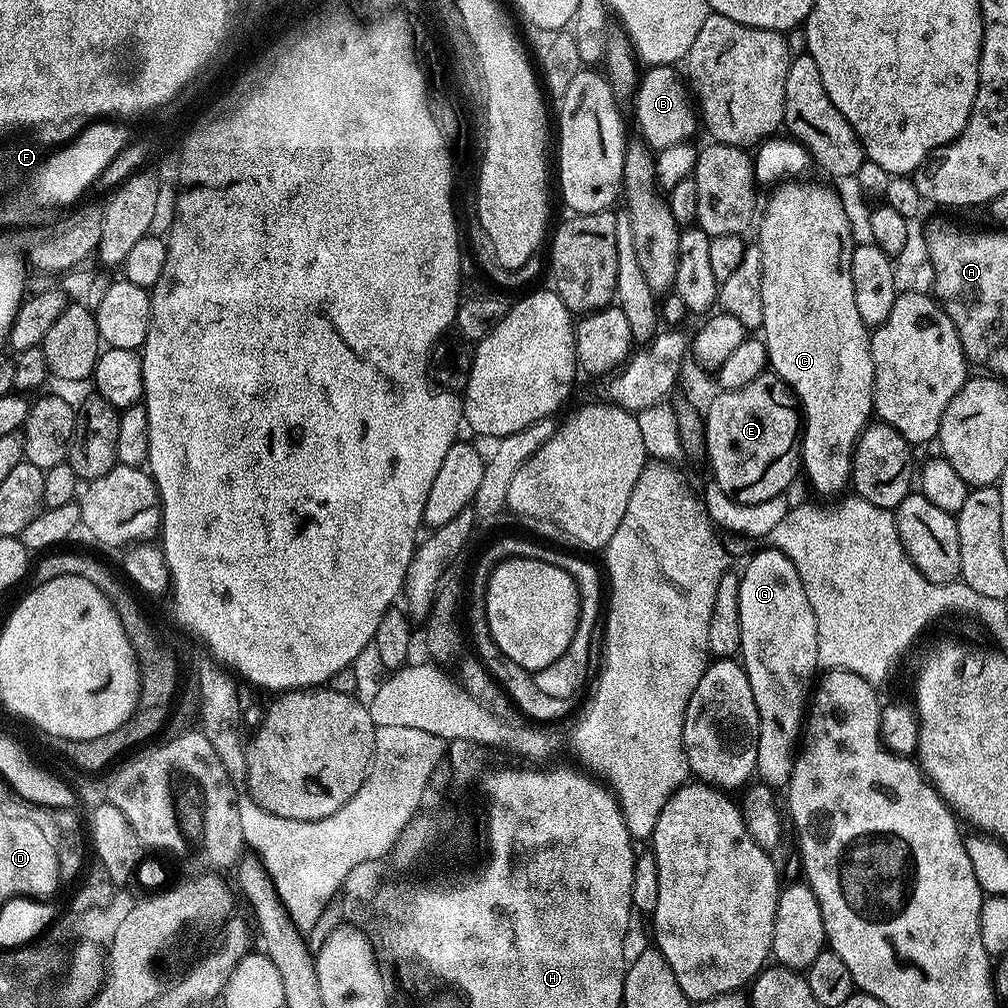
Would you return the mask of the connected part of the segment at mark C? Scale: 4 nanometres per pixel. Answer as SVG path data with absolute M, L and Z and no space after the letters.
M792 178L773 187L771 192L772 197L765 208L763 205L758 220L758 243L762 250L762 339L768 350L768 368L792 389L802 413L798 460L803 475L804 472L808 475L813 490L820 495L817 497L832 498L843 493L844 487L849 487L856 439L874 416L874 358L870 328L858 314L850 274L854 224L848 220L845 201L824 184L811 184L808 178Z

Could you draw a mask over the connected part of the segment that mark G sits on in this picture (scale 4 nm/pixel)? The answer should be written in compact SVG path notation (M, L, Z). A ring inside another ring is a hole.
M771 546L764 548L756 557L753 555L747 561L749 564L745 566L744 572L739 573L738 610L742 618L739 659L750 678L754 706L758 706L760 741L755 775L769 788L780 790L787 785L788 775L792 773L792 762L796 759L797 744L801 739L802 725L806 720L810 685L818 672L818 624L814 622L814 612L810 610L810 602L806 602L802 580L798 578L798 570L794 570L794 564L790 562L790 558L786 558L786 554L782 554Z

